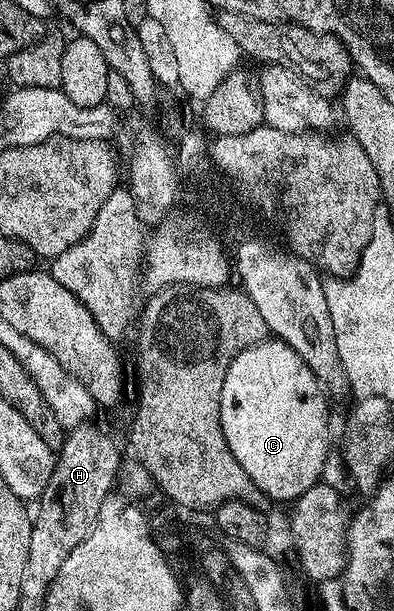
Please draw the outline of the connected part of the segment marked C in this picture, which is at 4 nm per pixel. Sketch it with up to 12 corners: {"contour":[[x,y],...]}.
{"contour":[[278,340],[238,354],[221,428],[294,503],[322,479],[328,395]]}

